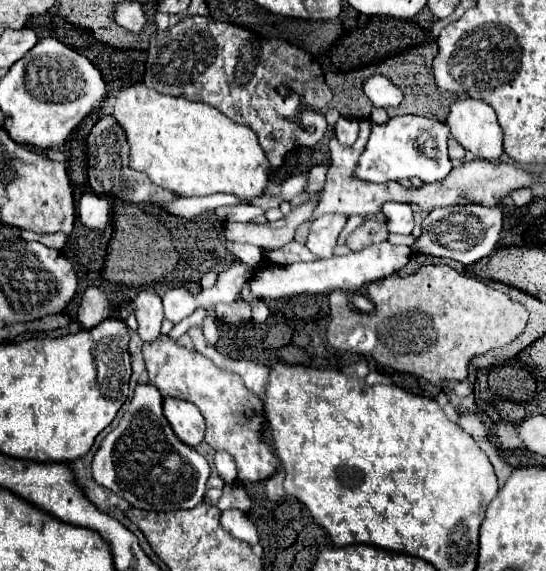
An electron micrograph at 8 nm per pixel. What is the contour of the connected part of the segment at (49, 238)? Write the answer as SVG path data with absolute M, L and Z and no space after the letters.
M21 230L21 236L23 236L25 240L35 240L35 242L45 244L47 248L55 248L55 250L61 250L61 248L65 246L65 242L67 242L67 236L63 236L61 232L59 232L59 234L43 234L43 236L39 236L39 234Z

